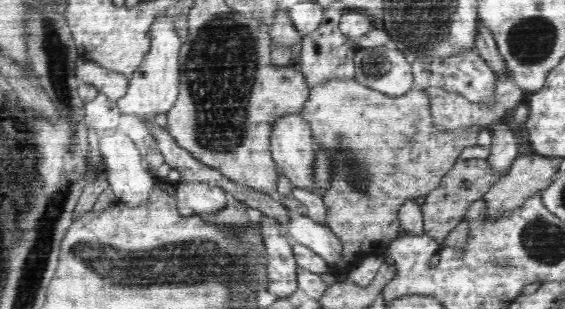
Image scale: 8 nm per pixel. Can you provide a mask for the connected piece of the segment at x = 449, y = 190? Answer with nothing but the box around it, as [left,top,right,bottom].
[421,158,507,267]

